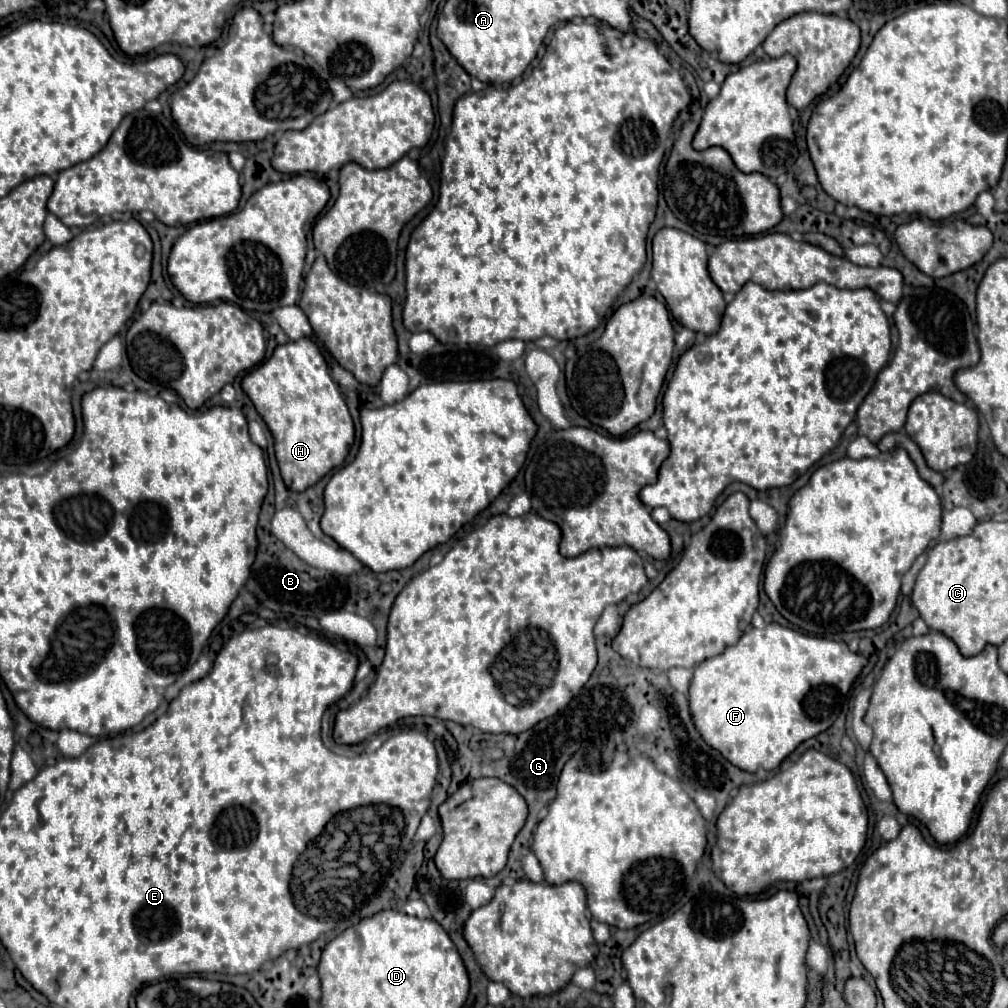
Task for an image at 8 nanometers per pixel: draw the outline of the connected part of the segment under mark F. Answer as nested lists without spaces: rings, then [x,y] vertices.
[[[769,623],[765,629],[755,629],[753,627],[751,631],[743,633],[741,639],[733,647],[727,647],[725,653],[721,653],[717,657],[711,657],[711,659],[705,659],[703,663],[699,663],[695,667],[695,673],[693,673],[693,679],[691,679],[691,685],[689,685],[689,707],[691,707],[691,713],[693,713],[693,723],[697,731],[701,733],[701,737],[705,739],[705,743],[711,745],[713,749],[717,749],[735,767],[739,767],[743,771],[749,771],[749,773],[755,773],[759,769],[771,771],[771,769],[779,767],[779,763],[791,751],[795,751],[795,747],[799,743],[819,735],[821,731],[825,731],[825,729],[829,729],[833,725],[833,721],[837,719],[843,703],[849,699],[849,691],[851,691],[853,681],[857,679],[857,675],[861,673],[861,669],[865,665],[867,665],[867,659],[863,655],[859,655],[859,653],[851,653],[843,641],[827,641],[827,639],[821,639],[821,637],[803,635],[803,633],[797,633],[793,629],[781,627],[779,623]]]

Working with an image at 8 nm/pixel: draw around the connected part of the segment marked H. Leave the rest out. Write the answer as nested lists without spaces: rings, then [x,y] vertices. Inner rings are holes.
[[[311,339],[277,345],[267,361],[241,379],[241,387],[275,439],[277,463],[289,489],[305,491],[345,461],[355,435],[353,419],[339,385],[331,379],[327,363]]]

